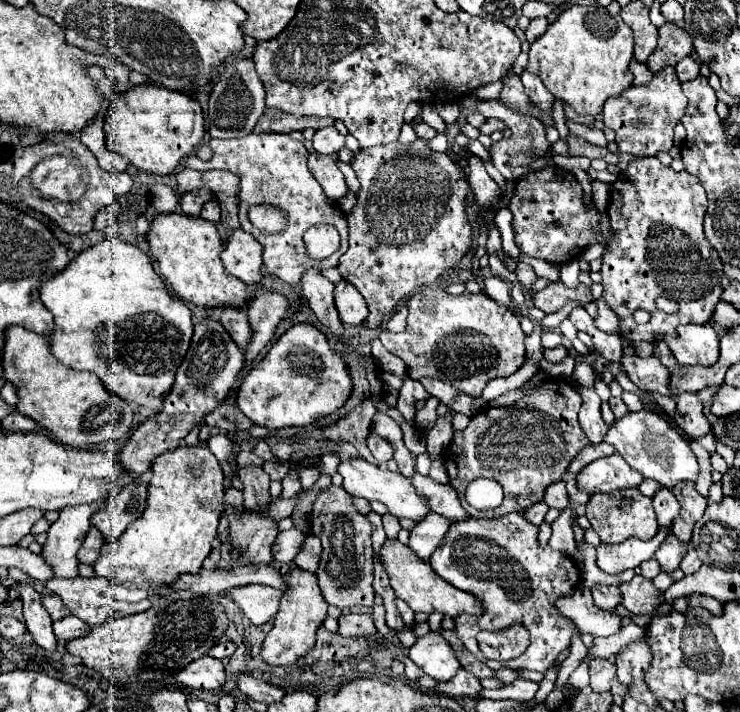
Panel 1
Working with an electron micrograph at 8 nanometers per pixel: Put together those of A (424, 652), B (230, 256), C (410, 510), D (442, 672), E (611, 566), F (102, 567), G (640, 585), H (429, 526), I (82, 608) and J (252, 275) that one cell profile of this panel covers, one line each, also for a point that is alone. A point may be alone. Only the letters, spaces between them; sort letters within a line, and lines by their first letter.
A D
B J
C
E
F
G
H
I

